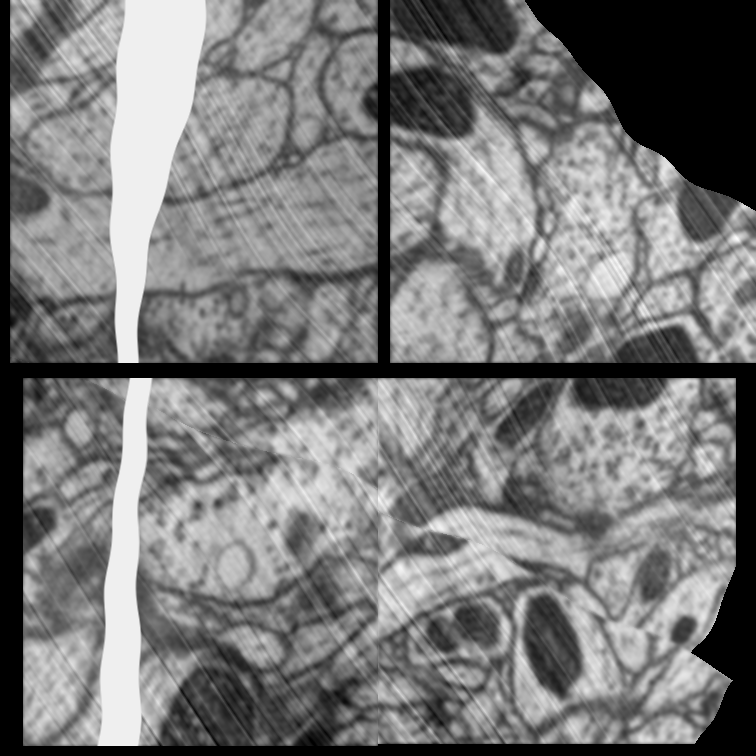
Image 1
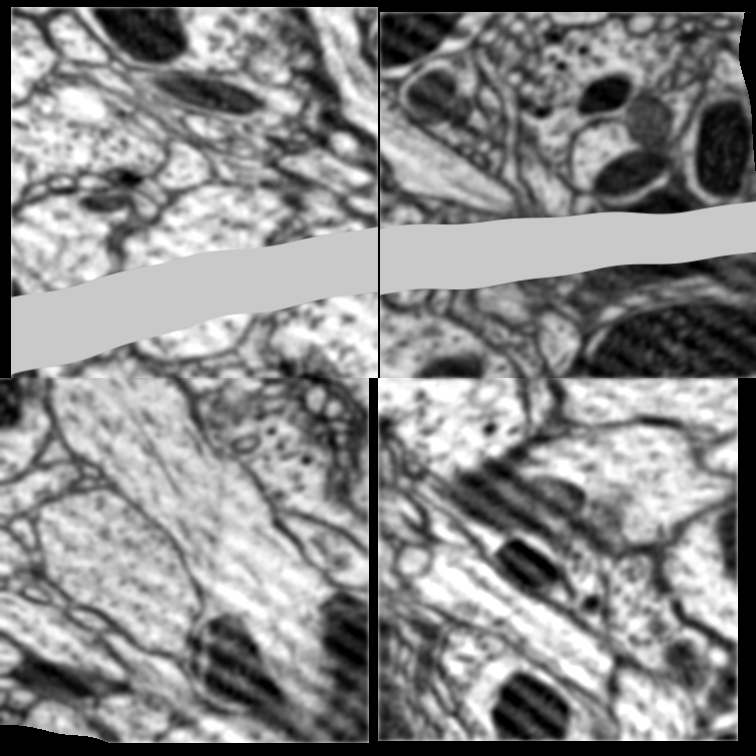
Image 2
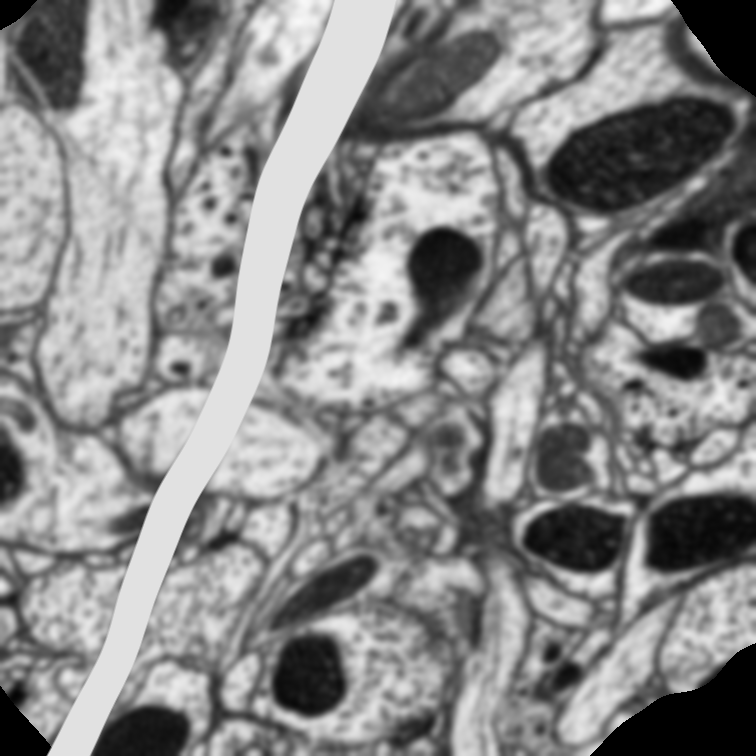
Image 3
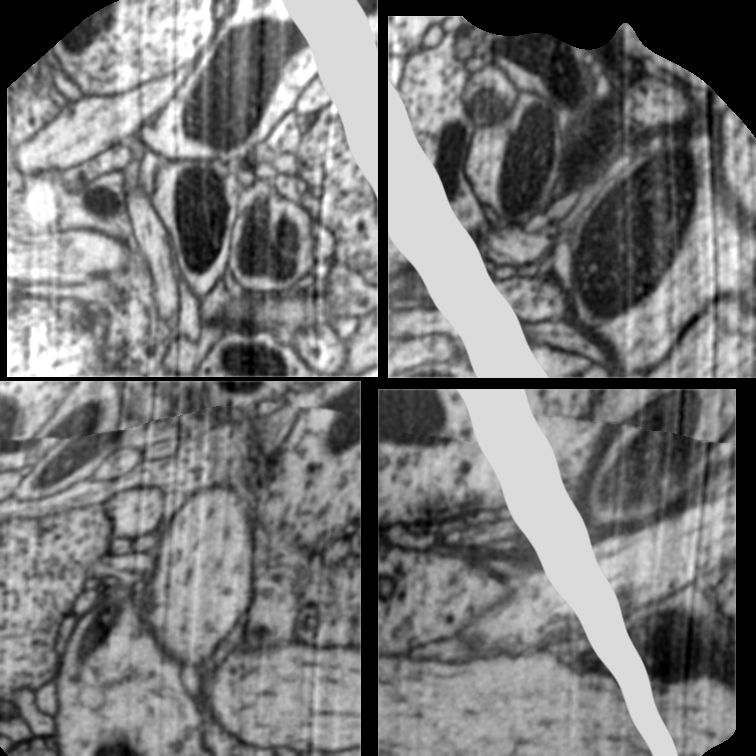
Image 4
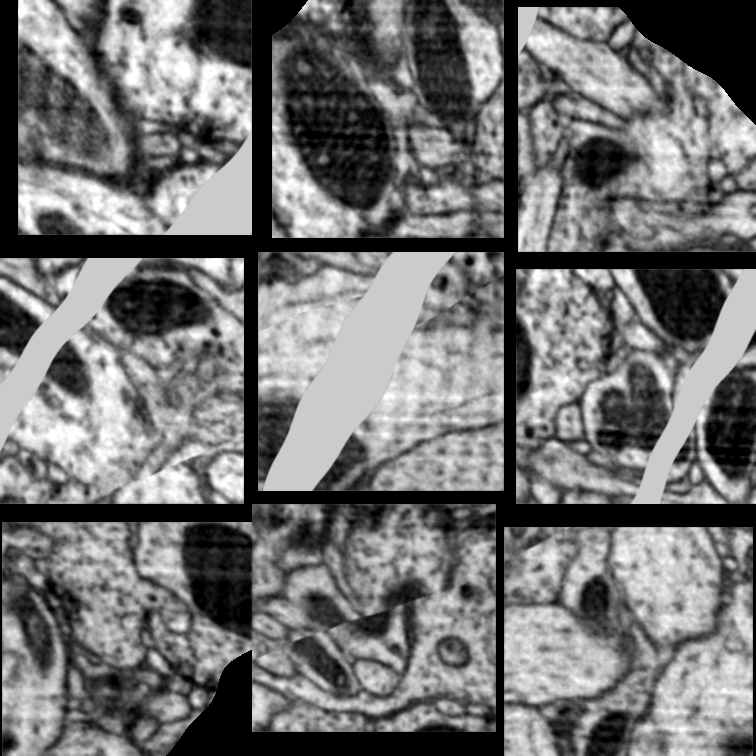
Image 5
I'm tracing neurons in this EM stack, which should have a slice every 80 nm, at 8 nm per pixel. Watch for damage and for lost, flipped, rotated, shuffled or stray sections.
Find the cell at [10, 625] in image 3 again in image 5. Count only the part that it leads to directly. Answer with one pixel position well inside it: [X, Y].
[163, 707]

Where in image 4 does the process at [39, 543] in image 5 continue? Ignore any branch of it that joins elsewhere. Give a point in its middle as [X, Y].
[127, 570]

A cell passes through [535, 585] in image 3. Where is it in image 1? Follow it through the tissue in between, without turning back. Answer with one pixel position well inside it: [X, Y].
[628, 641]

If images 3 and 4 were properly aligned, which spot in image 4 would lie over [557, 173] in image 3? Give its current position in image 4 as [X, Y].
[608, 301]

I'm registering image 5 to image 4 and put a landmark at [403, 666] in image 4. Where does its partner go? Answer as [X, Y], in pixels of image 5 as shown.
[463, 325]

